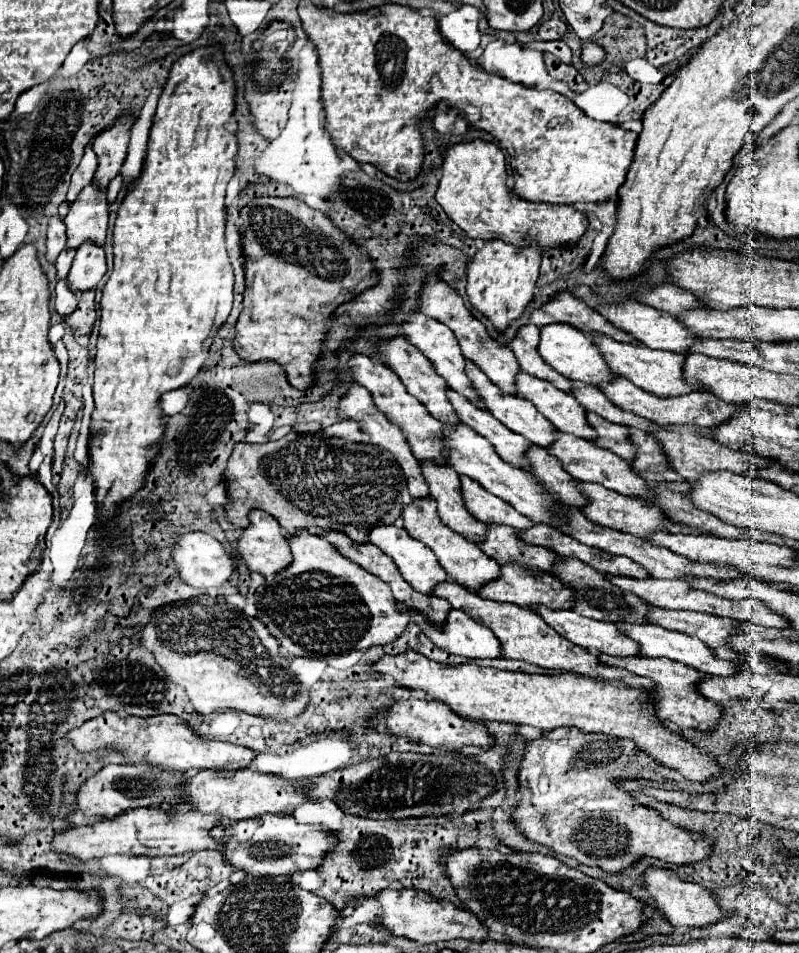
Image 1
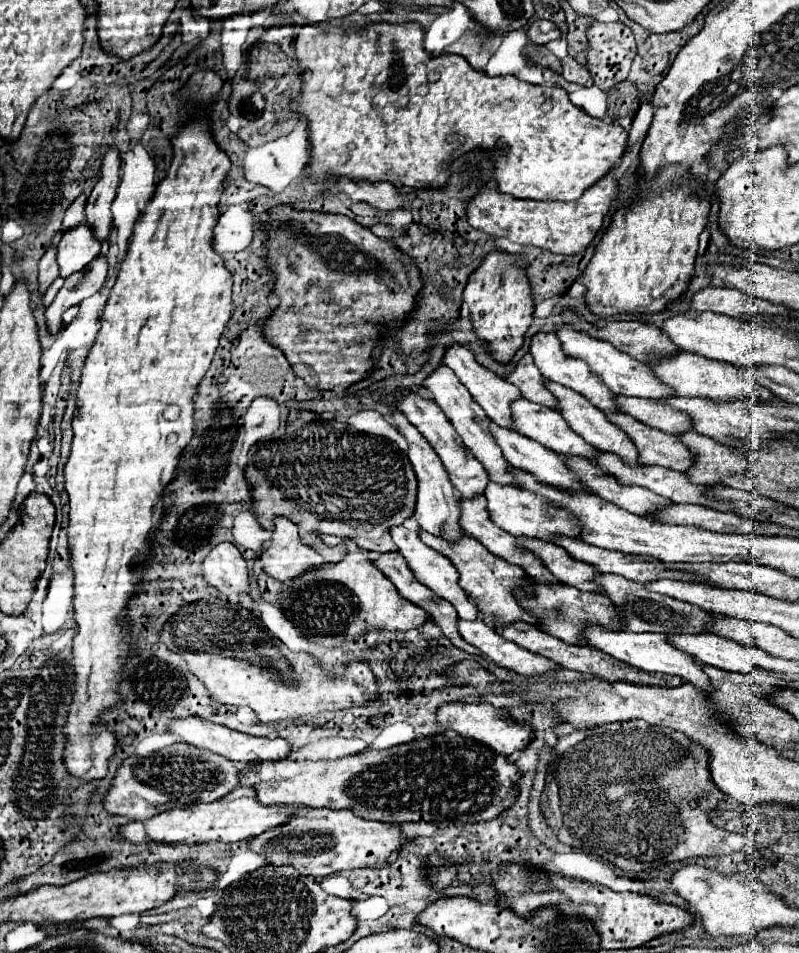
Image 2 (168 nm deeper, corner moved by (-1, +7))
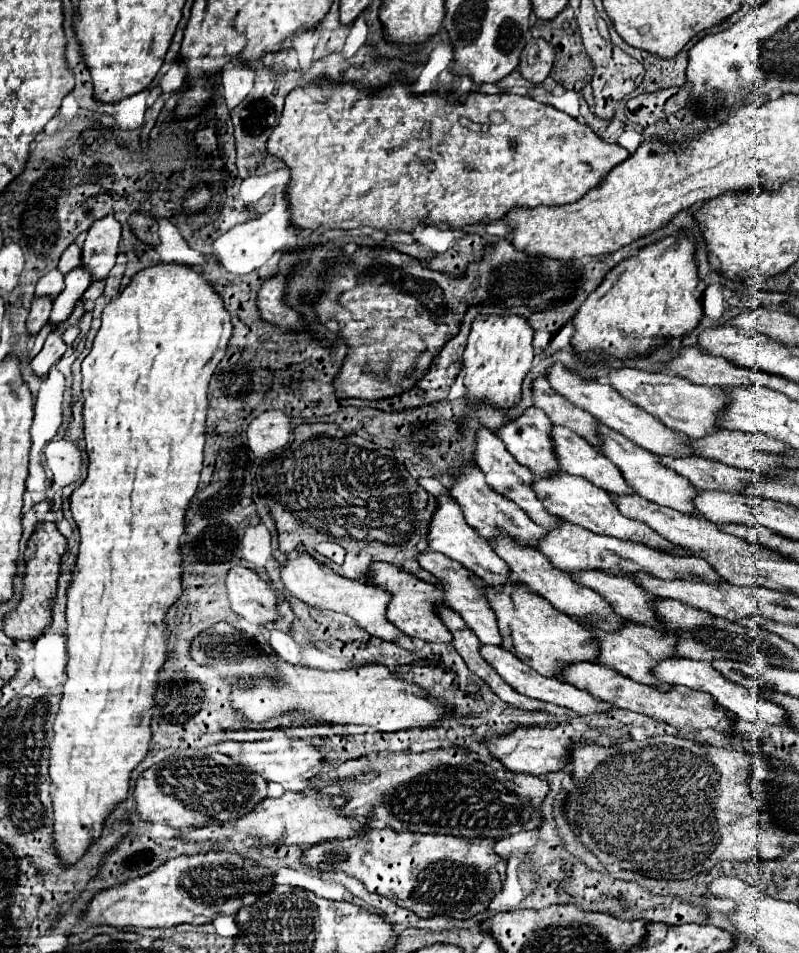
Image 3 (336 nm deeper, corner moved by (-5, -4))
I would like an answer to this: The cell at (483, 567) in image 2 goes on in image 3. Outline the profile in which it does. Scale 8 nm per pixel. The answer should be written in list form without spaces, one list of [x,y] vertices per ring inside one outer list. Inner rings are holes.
[[[483,585],[483,589],[497,615],[499,631],[503,635],[503,649],[515,653],[523,663],[533,667],[537,673],[545,677],[557,677],[561,673],[561,667],[581,661],[589,663],[597,661],[599,657],[597,637],[575,619],[571,619],[565,613],[559,613],[551,603],[531,593],[525,585],[507,585],[501,591]]]

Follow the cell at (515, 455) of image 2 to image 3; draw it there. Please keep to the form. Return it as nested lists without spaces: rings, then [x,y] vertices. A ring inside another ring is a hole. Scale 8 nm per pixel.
[[[559,473],[559,475],[553,475],[549,479],[535,477],[533,487],[535,487],[537,497],[547,507],[547,511],[557,515],[559,519],[565,519],[569,523],[575,523],[575,525],[589,529],[593,533],[599,533],[599,535],[609,535],[609,537],[615,537],[621,541],[633,541],[633,543],[645,545],[645,547],[655,549],[655,551],[667,551],[667,553],[675,551],[673,543],[669,543],[665,537],[655,533],[651,527],[645,527],[645,523],[623,517],[619,513],[615,501],[609,497],[609,493],[601,491],[599,487],[593,487],[593,483],[589,483],[587,479],[581,479],[581,477],[575,477],[569,473]]]

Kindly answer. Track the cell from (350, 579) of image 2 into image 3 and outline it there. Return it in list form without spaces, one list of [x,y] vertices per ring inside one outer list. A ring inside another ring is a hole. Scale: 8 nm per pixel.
[[[375,563],[373,567],[373,585],[381,585],[383,589],[393,593],[393,599],[387,607],[387,615],[389,621],[393,621],[393,625],[403,631],[405,635],[413,637],[413,639],[421,639],[425,643],[451,643],[453,635],[451,631],[445,627],[445,623],[439,617],[439,607],[445,607],[445,599],[443,599],[443,591],[433,587],[431,583],[425,583],[421,579],[417,579],[415,575],[403,571],[397,565],[389,565],[389,563]]]

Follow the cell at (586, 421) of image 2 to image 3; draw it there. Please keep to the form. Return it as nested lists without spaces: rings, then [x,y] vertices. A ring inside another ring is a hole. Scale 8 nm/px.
[[[599,425],[599,435],[603,439],[603,445],[599,451],[609,455],[609,459],[621,469],[625,481],[637,491],[637,495],[649,499],[651,503],[681,511],[683,515],[697,515],[697,509],[693,505],[693,499],[697,497],[697,489],[689,483],[689,479],[677,475],[673,469],[665,467],[657,455],[645,451],[643,447],[637,447],[631,439],[625,439],[621,433],[617,433],[605,425]]]

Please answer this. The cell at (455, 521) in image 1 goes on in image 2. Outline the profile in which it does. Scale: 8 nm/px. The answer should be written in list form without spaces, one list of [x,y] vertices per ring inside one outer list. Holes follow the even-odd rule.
[[[473,496],[473,498],[461,498],[459,500],[461,508],[461,518],[459,524],[465,530],[465,534],[477,538],[489,552],[495,556],[507,560],[509,564],[521,566],[527,576],[531,576],[537,582],[555,582],[545,568],[541,568],[541,562],[535,556],[529,556],[529,552],[521,552],[517,544],[513,544],[513,536],[509,532],[497,528],[487,514],[485,508],[485,496]]]

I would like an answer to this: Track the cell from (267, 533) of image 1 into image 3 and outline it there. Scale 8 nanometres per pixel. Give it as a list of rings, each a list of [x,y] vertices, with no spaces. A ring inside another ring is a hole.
[[[301,547],[297,551],[293,551],[289,555],[289,561],[281,567],[281,581],[283,581],[285,589],[289,593],[293,593],[293,597],[297,597],[297,599],[301,599],[307,605],[313,605],[317,609],[331,609],[331,611],[349,615],[371,637],[377,637],[377,639],[383,639],[383,641],[391,641],[391,643],[407,649],[407,651],[415,651],[417,649],[413,639],[403,635],[385,615],[387,613],[387,605],[391,601],[391,593],[389,591],[385,591],[381,587],[367,585],[363,581],[345,579],[345,577],[337,575],[335,571],[331,571],[327,565],[317,563]]]

